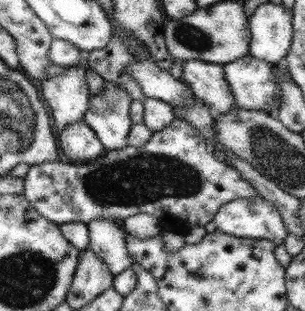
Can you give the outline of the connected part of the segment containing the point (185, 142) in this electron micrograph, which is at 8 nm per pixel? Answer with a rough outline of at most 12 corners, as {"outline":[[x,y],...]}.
{"outline":[[173,118],[138,148],[29,166],[63,223],[147,214],[204,227],[259,193]]}

